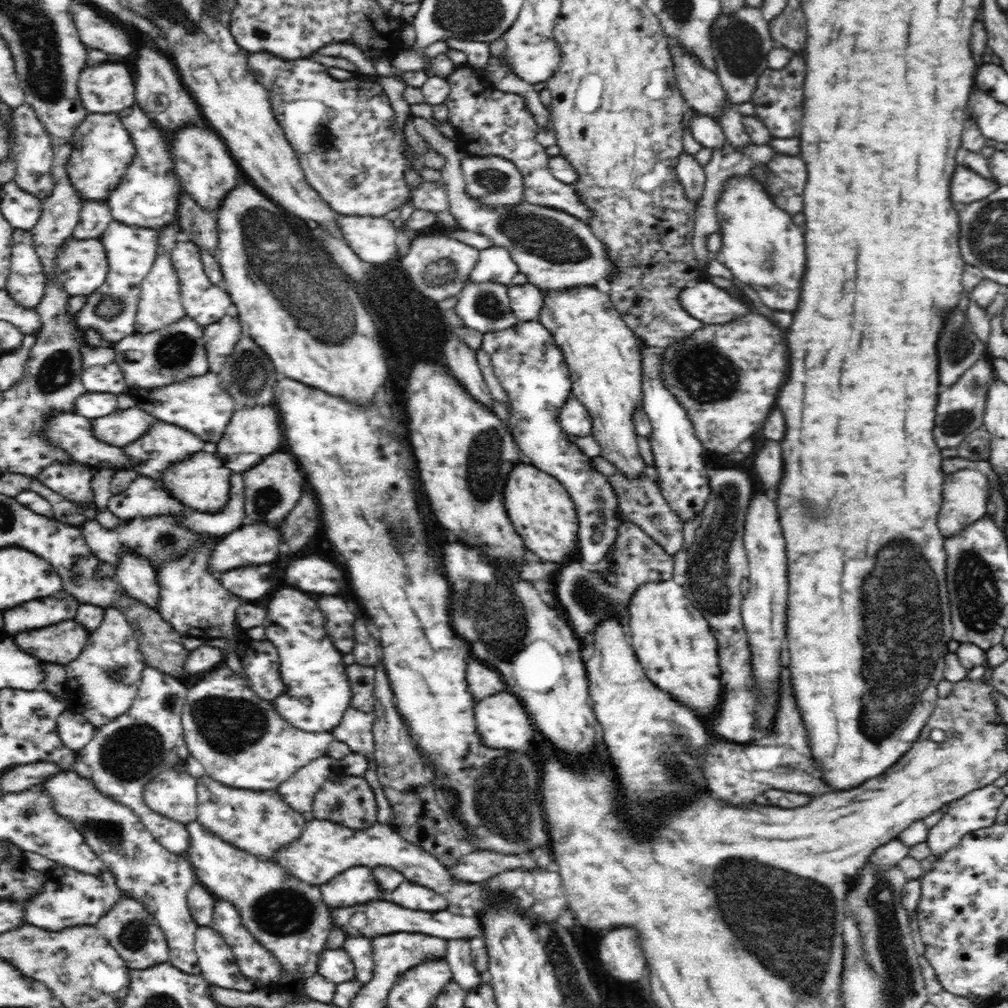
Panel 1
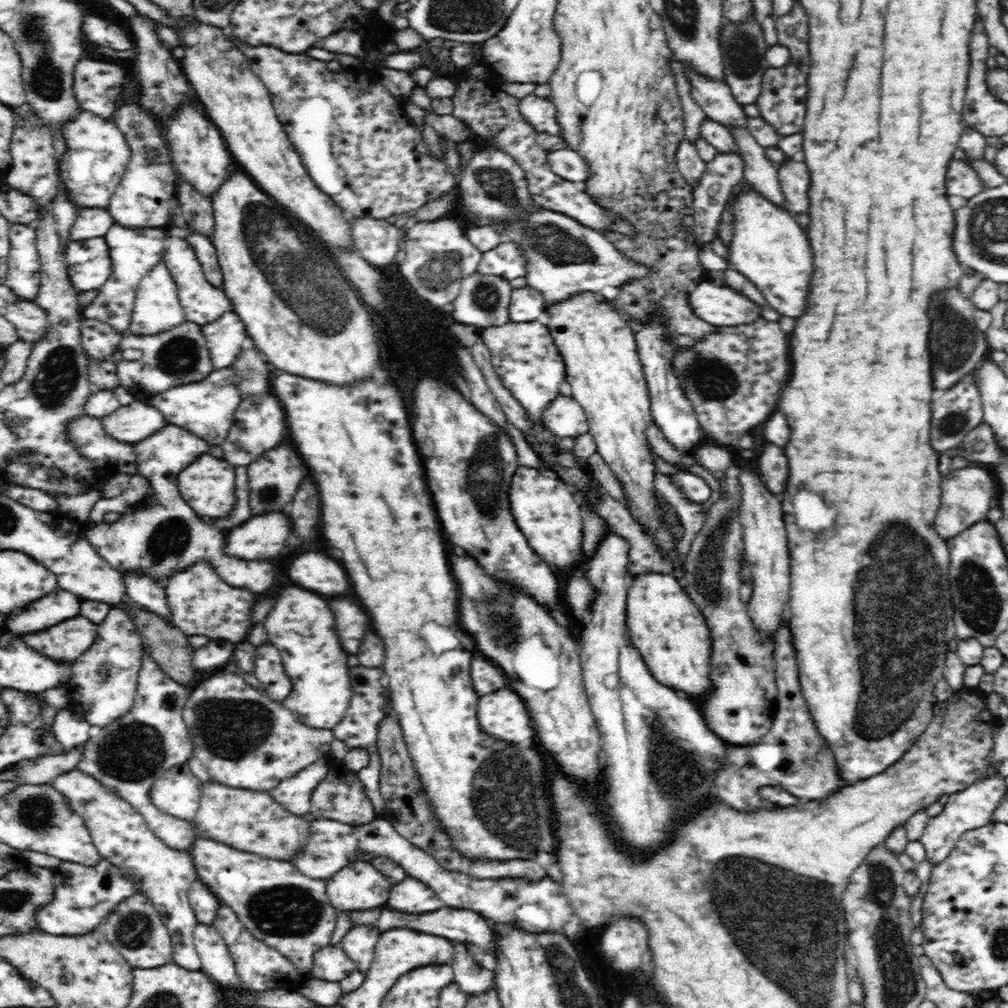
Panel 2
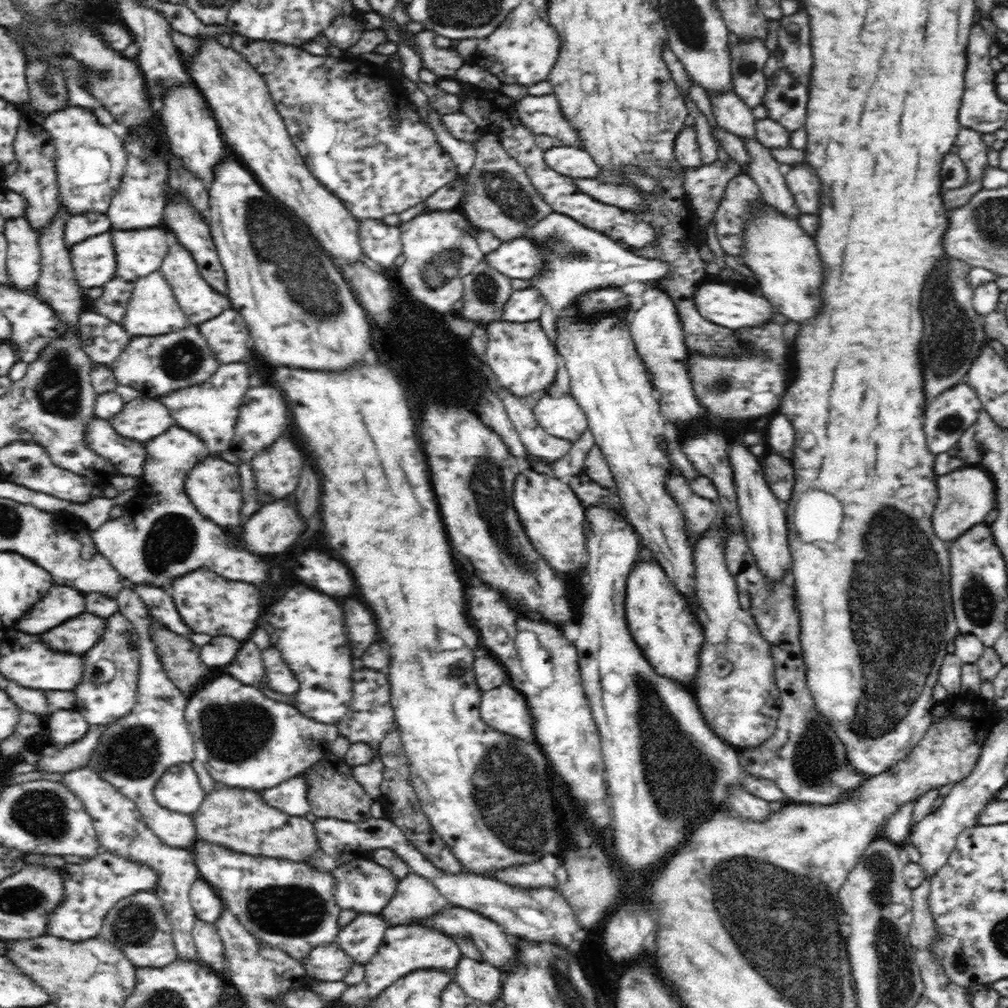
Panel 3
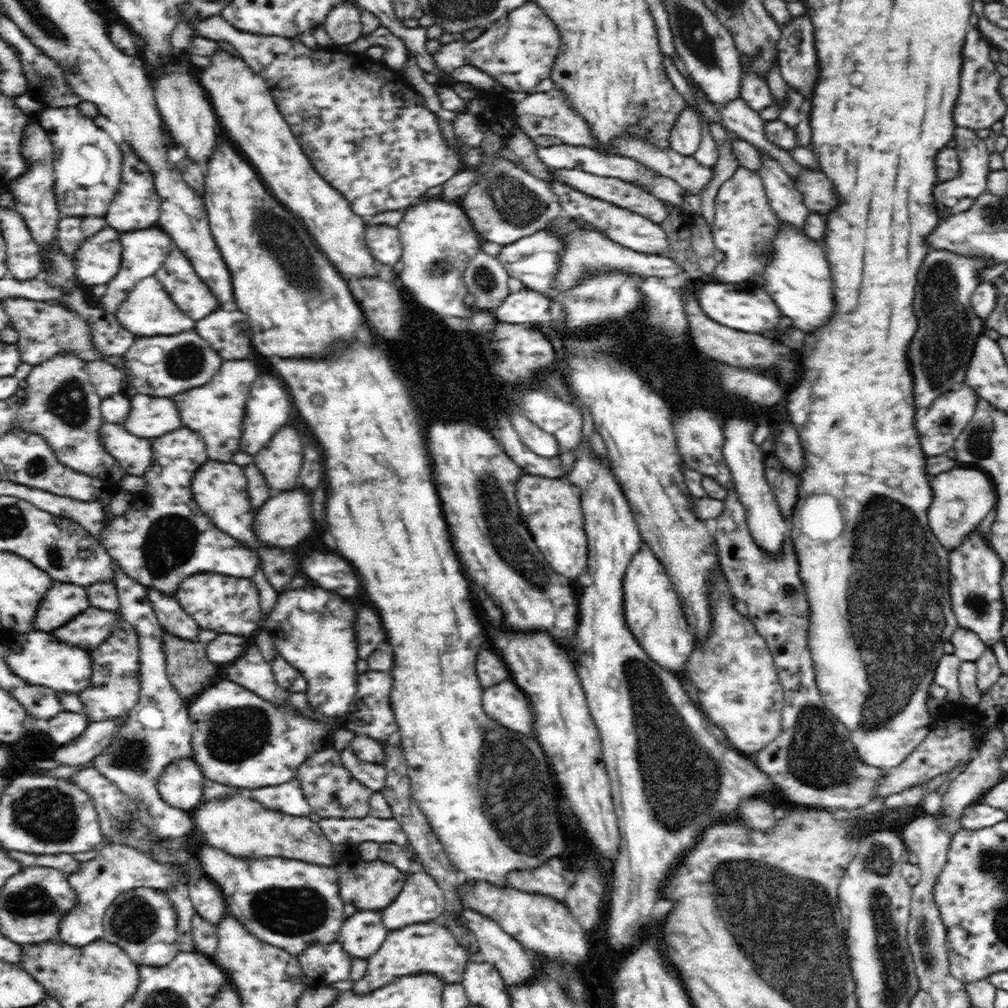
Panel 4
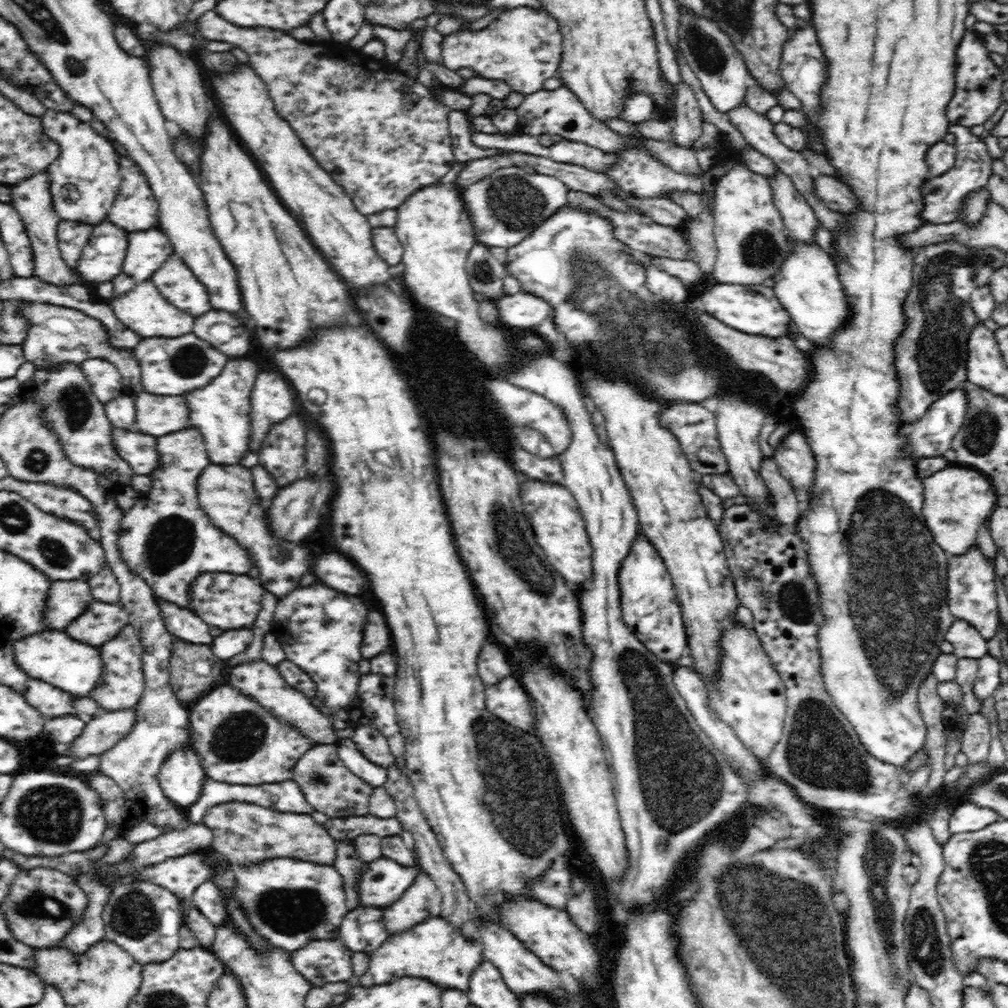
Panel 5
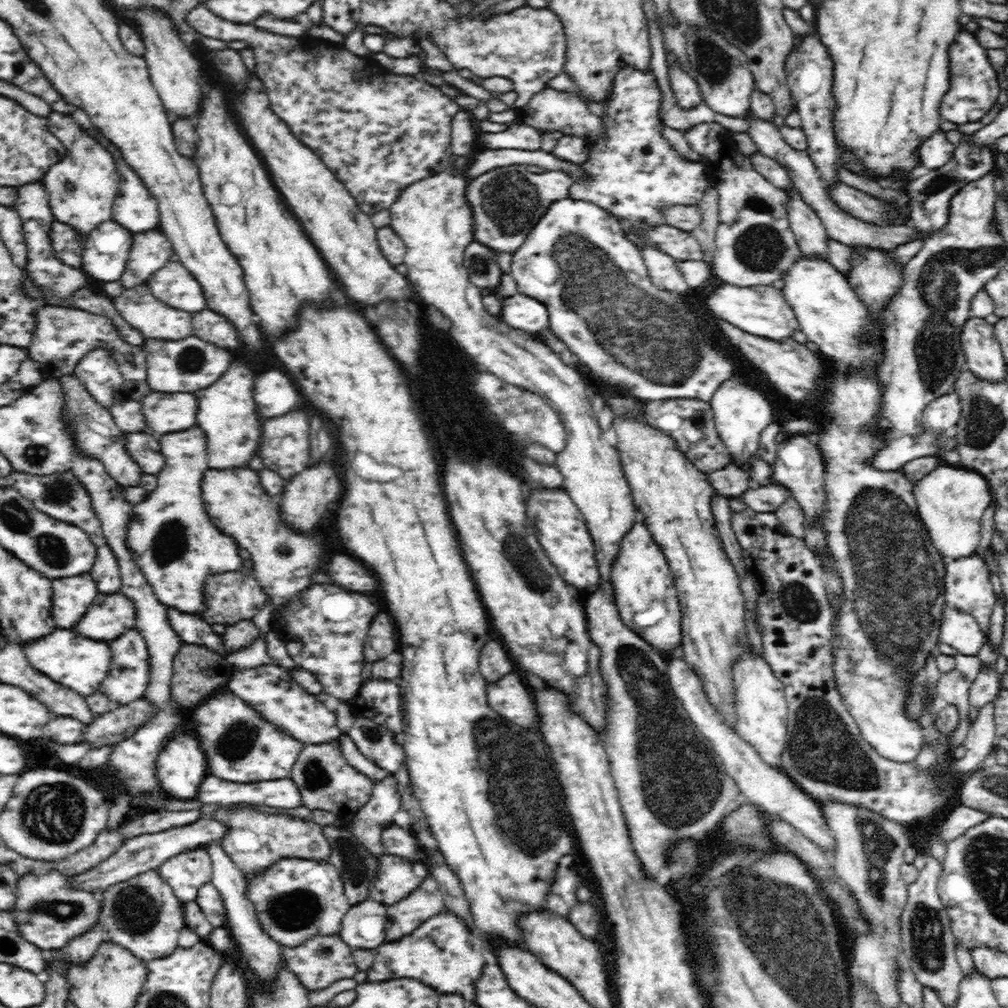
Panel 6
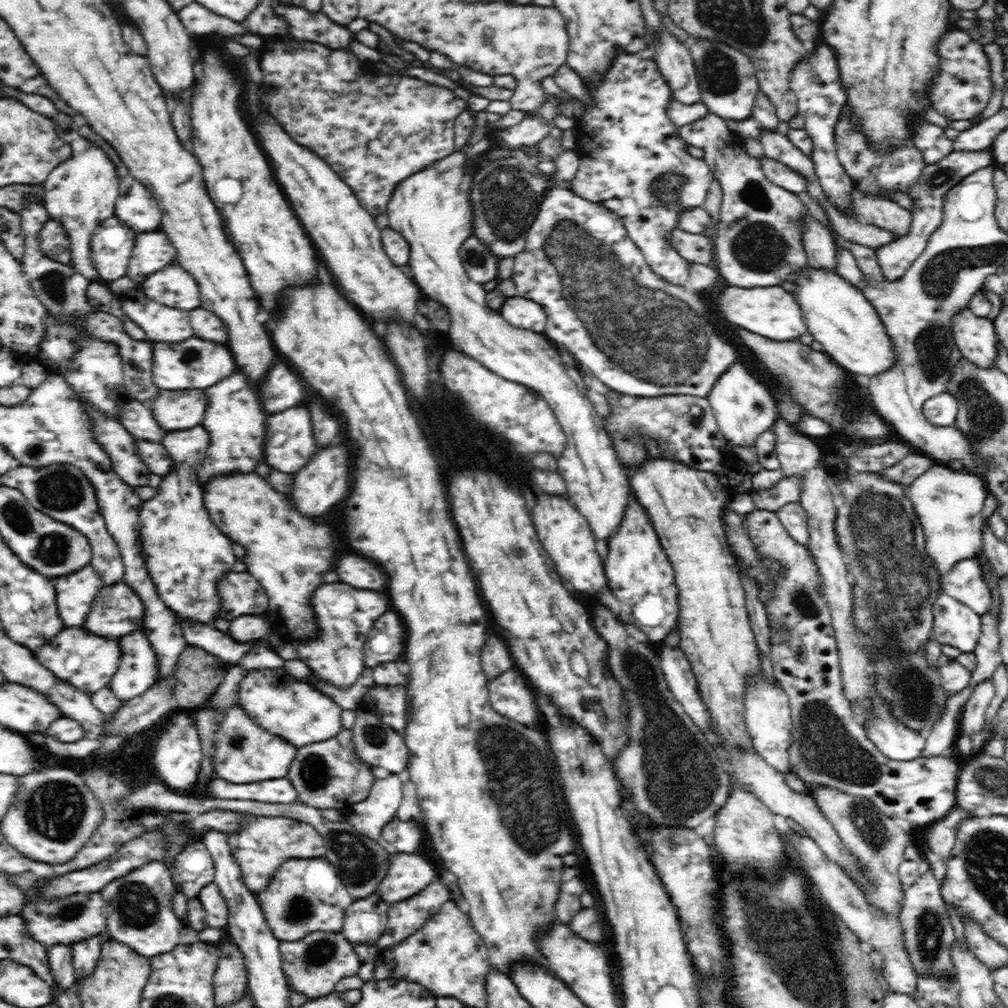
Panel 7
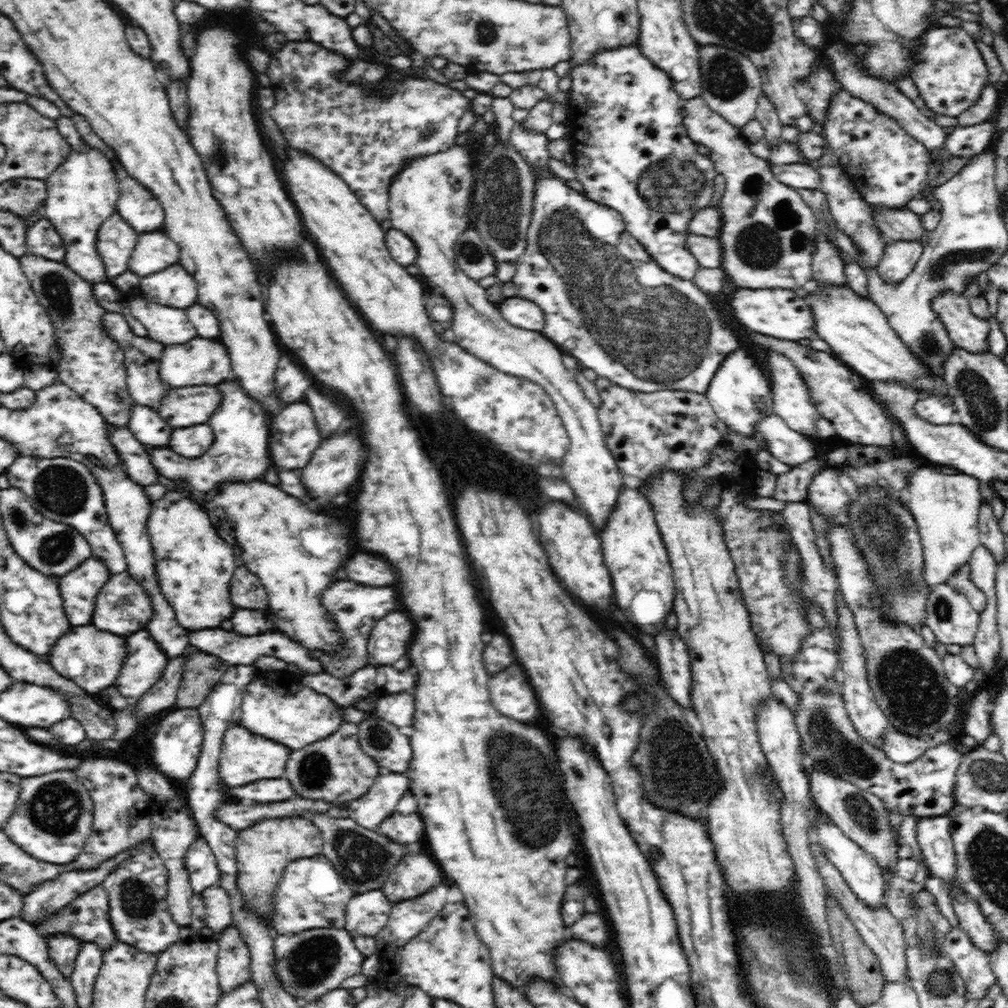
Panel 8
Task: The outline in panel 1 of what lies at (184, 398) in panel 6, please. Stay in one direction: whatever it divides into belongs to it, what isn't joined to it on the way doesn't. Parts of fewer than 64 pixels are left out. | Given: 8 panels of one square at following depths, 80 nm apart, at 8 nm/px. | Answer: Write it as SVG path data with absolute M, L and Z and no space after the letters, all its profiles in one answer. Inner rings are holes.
M131 407L117 409L100 418L91 419L93 436L110 444L110 446L125 447L138 440L150 427L156 418L142 408Z

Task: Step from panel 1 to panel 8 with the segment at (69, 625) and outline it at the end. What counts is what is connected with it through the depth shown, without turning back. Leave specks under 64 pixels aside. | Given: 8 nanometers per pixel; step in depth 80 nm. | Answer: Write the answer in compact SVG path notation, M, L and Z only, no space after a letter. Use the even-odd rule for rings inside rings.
M128 570L111 576L108 583L100 589L95 598L96 610L92 614L92 624L102 632L110 632L118 636L127 637L133 632L145 630L153 608L149 596L140 587L140 583L130 576Z

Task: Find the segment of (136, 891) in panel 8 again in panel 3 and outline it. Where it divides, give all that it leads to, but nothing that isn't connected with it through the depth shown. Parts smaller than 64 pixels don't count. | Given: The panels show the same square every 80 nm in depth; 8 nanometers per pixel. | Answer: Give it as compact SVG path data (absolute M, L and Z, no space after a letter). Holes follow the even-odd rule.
M154 890L138 891L136 894L118 900L112 906L112 910L107 912L99 936L125 952L128 960L140 968L162 968L177 958L167 912Z

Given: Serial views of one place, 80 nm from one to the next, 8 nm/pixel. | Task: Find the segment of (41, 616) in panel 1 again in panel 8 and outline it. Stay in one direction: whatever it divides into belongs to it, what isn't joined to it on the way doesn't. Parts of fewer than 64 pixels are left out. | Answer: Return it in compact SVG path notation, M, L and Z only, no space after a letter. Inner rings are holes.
M95 556L84 560L80 567L57 580L63 609L72 626L90 624L96 595L111 578L106 565Z

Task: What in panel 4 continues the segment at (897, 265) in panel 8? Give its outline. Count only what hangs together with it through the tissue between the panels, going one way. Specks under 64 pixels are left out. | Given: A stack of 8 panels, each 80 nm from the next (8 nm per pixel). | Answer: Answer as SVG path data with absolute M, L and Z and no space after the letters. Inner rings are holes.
M955 127L954 138L957 142L956 150L961 167L959 176L956 179L948 180L946 183L937 183L932 188L934 205L936 205L940 220L970 208L974 204L975 198L987 191L987 179L991 172L989 168L990 151L986 149L984 140L980 139L975 131L970 128Z

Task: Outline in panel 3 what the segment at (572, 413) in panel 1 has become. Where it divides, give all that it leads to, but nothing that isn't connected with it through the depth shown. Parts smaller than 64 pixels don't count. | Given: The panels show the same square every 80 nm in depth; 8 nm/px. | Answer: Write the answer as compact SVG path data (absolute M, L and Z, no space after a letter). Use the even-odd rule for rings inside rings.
M570 394L554 398L540 396L532 408L534 417L544 430L573 443L587 429L587 416L576 399Z

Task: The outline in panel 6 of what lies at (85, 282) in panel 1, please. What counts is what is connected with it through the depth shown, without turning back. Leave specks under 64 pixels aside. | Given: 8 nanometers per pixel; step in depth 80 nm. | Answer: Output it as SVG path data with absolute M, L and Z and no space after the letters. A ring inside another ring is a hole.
M115 220L99 224L89 232L82 251L80 269L102 282L117 281L126 268L132 246L132 232Z

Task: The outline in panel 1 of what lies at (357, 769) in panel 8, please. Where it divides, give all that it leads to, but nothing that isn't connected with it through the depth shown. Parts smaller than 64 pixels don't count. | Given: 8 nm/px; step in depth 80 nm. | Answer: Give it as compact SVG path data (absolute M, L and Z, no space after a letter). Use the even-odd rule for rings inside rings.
M335 770L314 796L311 812L314 819L331 820L352 829L364 829L377 823L378 803L373 789L363 776L352 776L342 770Z

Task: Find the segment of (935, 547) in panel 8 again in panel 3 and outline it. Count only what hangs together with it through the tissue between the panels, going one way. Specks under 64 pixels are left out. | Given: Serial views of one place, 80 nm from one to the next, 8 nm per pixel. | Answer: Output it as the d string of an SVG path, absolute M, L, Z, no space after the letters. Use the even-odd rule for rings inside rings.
M976 466L949 472L938 476L938 500L932 516L932 525L936 537L944 542L954 542L956 538L985 522L991 510L997 509L996 487L991 475Z

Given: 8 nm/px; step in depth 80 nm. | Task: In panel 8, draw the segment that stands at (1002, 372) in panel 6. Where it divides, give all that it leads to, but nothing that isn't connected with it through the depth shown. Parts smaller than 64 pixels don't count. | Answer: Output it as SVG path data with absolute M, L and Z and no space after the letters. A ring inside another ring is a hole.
M940 292L933 300L934 312L942 319L953 343L972 354L986 352L990 324L969 308L969 299L962 294Z

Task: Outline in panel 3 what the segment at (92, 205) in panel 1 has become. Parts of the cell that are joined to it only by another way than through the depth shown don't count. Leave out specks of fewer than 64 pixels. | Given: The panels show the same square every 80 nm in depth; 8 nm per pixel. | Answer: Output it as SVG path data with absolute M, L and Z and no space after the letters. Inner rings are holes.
M83 212L72 214L64 226L64 240L70 248L73 244L86 240L91 236L98 236L102 232L112 229L112 223L106 213Z

